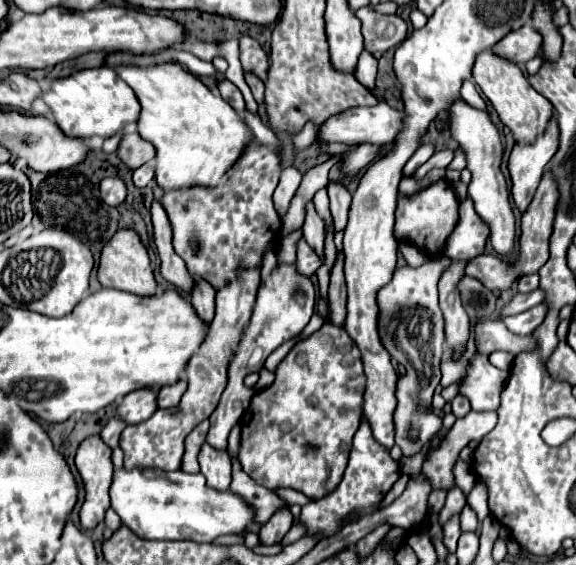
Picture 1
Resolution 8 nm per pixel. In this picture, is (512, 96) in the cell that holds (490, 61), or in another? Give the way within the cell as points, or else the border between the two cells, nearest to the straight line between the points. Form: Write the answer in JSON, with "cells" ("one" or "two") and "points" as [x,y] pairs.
{"cells":"one","points":[[508,71]]}

